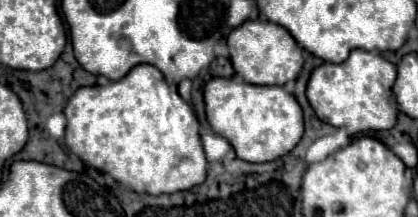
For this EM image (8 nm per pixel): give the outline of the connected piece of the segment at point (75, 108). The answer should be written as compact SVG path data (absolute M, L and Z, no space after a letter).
M136 65L130 69L126 77L120 81L112 81L108 85L92 85L82 87L76 95L70 97L64 115L66 115L66 145L72 153L76 153L86 165L108 173L124 187L136 193L176 193L188 191L206 179L208 161L204 157L204 149L198 135L198 119L192 107L178 95L177 86L166 83L160 69L154 65Z

